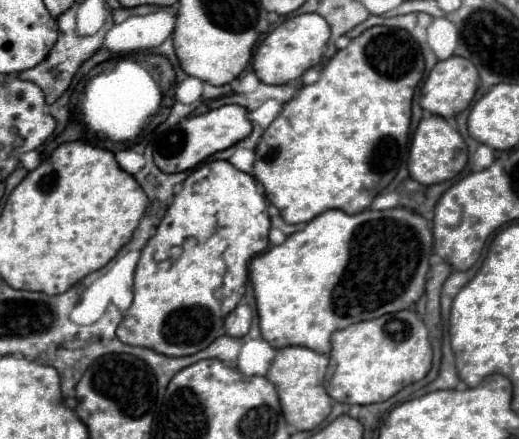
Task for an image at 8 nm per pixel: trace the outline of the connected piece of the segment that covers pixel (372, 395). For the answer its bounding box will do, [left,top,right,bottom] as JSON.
[325,311,431,405]

